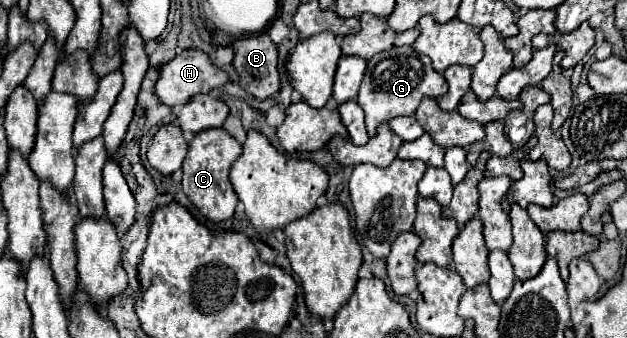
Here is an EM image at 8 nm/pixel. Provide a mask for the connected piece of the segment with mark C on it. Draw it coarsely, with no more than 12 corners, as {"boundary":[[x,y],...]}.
{"boundary":[[199,132],[181,166],[183,192],[211,222],[229,220],[229,168],[241,144]]}

